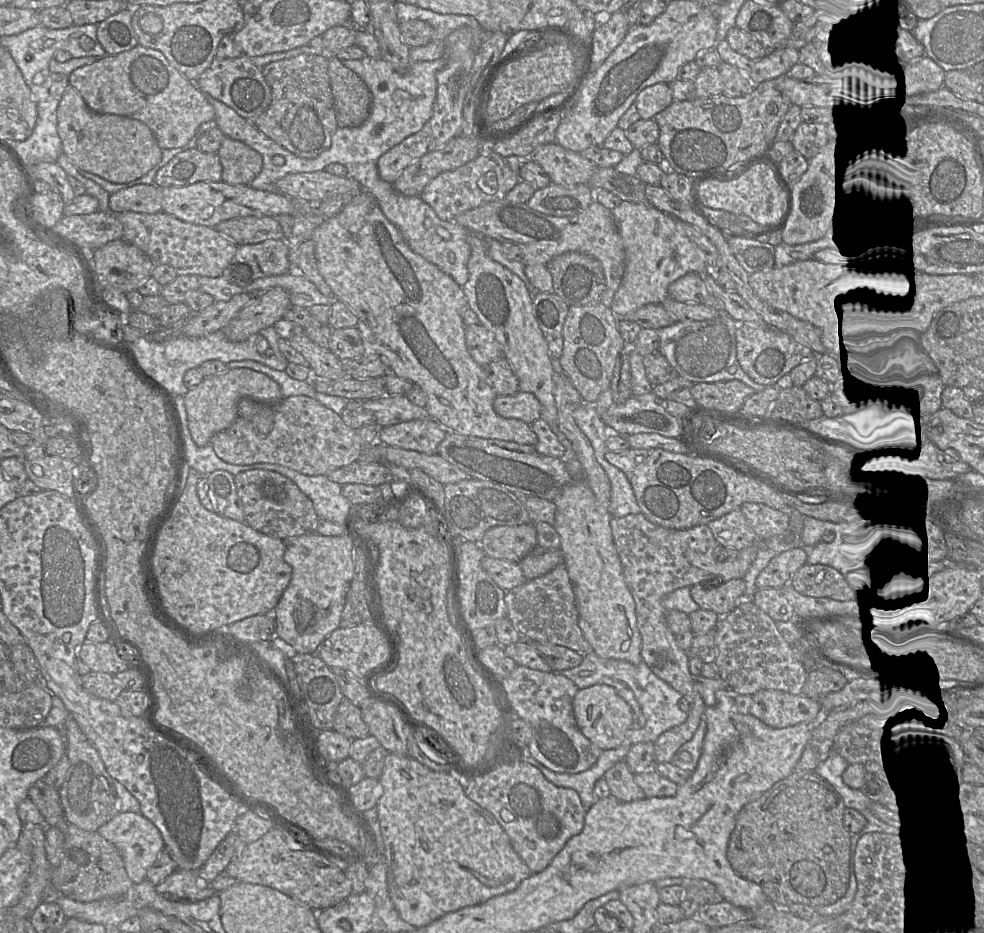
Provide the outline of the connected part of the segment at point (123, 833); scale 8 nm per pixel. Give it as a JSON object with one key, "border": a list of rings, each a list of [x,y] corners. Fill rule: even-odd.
{"border":[[[121,812],[102,825],[97,832],[119,851],[129,879],[137,885],[146,880],[148,869],[159,854],[165,851],[164,841],[158,828],[141,813]]]}

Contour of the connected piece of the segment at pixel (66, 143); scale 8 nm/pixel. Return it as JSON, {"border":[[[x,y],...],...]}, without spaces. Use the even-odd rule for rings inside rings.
{"border":[[[71,85],[64,91],[57,108],[57,131],[63,153],[80,169],[117,184],[127,183],[147,174],[162,158],[152,130],[143,122],[91,110],[81,94]]]}

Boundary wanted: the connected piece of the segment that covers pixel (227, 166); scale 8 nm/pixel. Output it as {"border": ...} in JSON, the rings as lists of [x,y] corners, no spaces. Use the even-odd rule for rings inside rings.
{"border":[[[225,137],[217,155],[222,165],[222,181],[250,185],[262,170],[262,156],[248,145]]]}

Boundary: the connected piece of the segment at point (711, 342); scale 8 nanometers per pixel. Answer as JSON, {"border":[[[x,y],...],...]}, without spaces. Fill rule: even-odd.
{"border":[[[719,311],[719,315],[710,320],[678,321],[656,330],[659,336],[658,351],[676,370],[678,376],[691,383],[739,380],[756,392],[764,391],[766,386],[751,379],[737,360],[737,326],[738,323],[725,311]]]}

